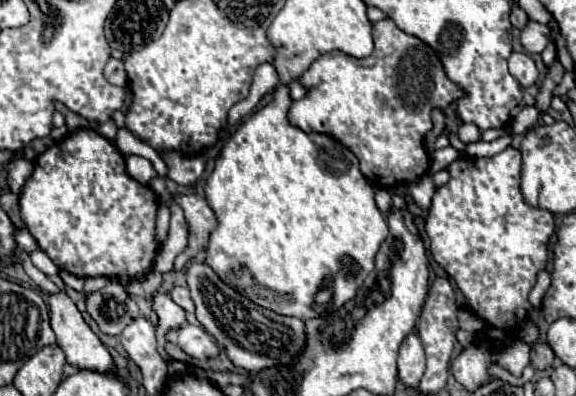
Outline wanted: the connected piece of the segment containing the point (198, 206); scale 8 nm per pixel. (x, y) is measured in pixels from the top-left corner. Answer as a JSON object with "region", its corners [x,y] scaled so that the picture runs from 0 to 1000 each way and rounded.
{"region":[[[344,490],[330,492],[304,492],[300,495],[304,508],[316,528],[328,563],[328,619],[325,629],[304,654],[304,669],[300,669],[300,684],[321,684],[328,654],[349,629],[359,619],[359,604],[366,593],[366,583],[373,578],[373,538],[366,533],[366,523],[359,518],[356,497],[349,497]]]}

